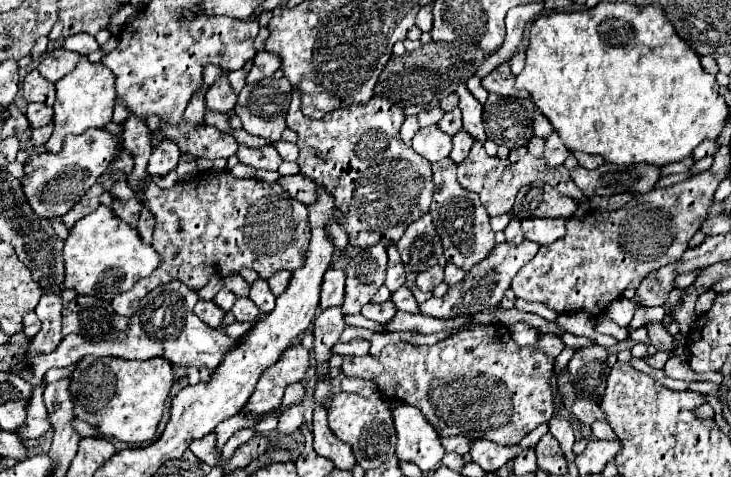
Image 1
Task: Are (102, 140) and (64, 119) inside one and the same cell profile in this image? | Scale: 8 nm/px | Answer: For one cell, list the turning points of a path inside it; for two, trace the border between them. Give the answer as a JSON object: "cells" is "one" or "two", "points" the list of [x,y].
{"cells":"two","points":[[43,149],[47,152],[57,153],[63,149],[67,136],[83,134],[89,128],[105,129]]}

